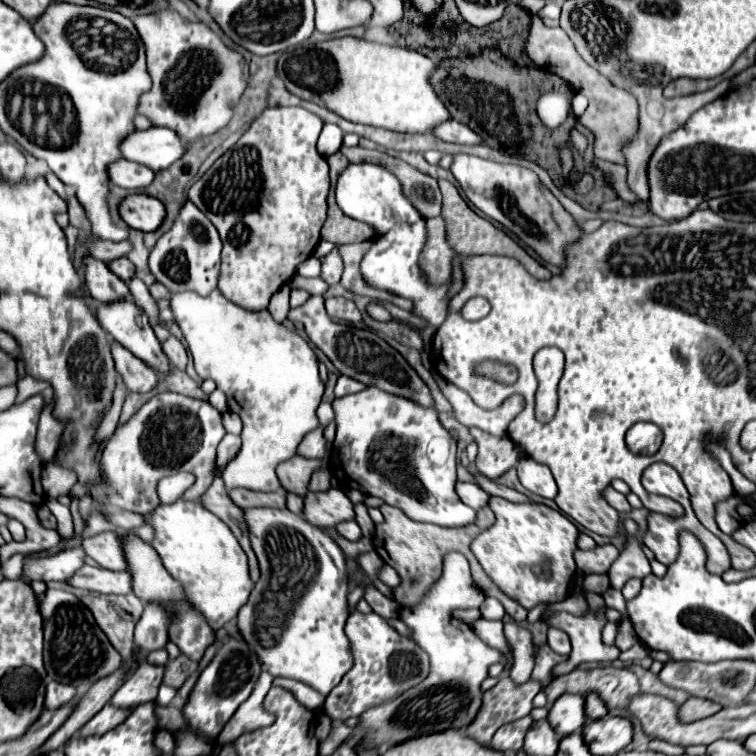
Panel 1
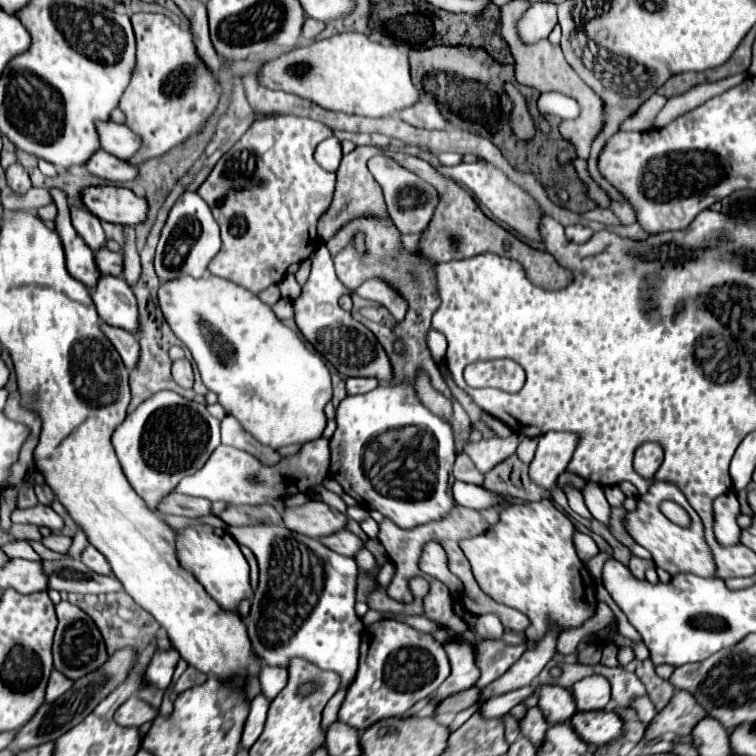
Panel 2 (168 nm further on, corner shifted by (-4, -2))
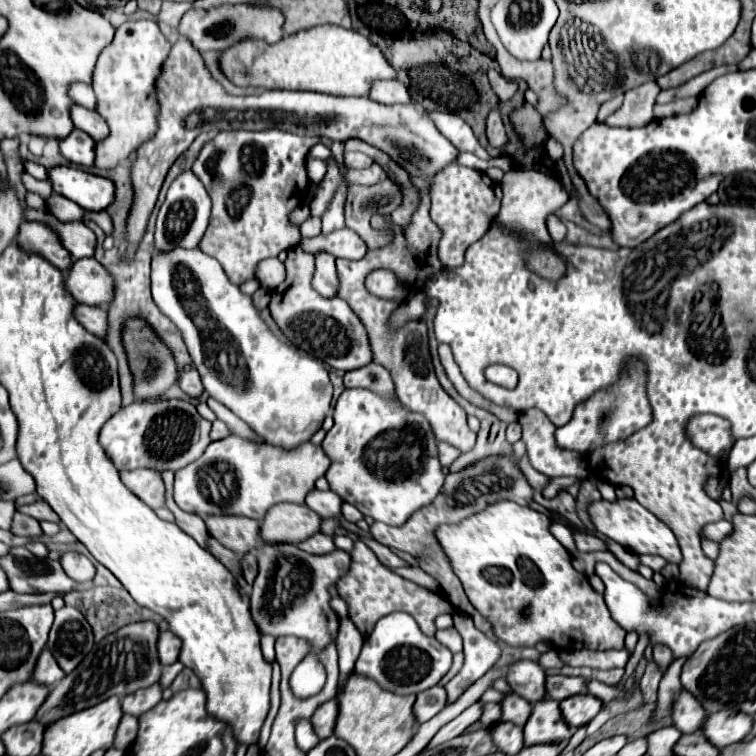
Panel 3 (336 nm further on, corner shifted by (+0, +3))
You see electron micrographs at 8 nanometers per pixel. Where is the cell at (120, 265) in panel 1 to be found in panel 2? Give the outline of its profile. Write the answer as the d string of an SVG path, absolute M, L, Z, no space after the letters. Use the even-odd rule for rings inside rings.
M102 247L100 251L94 251L96 267L102 275L120 275L122 273L122 255L112 253L108 247Z

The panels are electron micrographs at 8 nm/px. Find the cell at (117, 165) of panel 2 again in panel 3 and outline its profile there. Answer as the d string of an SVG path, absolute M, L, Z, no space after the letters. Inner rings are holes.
M74 130L64 142L60 142L62 156L78 166L94 166L96 160L96 142L82 130Z

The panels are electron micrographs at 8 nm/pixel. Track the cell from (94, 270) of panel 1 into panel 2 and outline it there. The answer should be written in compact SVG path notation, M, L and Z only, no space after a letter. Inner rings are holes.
M50 189L50 195L54 197L54 203L58 207L58 215L56 215L56 233L60 235L64 253L66 253L66 267L70 269L70 275L78 281L82 281L88 289L92 289L98 279L100 279L100 271L94 263L92 251L90 247L84 243L84 239L80 239L80 235L76 235L72 223L70 223L70 213L68 213L68 199L66 193L62 189Z

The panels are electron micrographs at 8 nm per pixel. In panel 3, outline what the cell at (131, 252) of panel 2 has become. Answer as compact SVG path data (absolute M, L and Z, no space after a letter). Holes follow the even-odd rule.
M88 212L86 218L88 220L94 220L106 232L106 236L112 236L114 226L112 226L112 220L110 220L110 214L108 212Z

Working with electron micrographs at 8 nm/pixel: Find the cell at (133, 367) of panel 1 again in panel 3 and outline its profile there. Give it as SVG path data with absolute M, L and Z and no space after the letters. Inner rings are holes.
M78 304L76 306L76 318L82 322L82 326L100 336L100 338L106 338L108 336L108 312L104 308L94 308L94 306L84 306L84 304Z

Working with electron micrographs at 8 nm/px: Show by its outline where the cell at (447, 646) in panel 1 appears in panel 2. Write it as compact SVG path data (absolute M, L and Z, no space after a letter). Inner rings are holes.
M452 641L452 643L446 645L446 653L448 653L450 665L452 665L452 673L446 679L446 683L440 685L440 689L436 693L436 701L446 699L448 695L452 695L456 691L470 689L476 683L476 679L480 677L480 671L478 671L478 667L474 663L472 645Z

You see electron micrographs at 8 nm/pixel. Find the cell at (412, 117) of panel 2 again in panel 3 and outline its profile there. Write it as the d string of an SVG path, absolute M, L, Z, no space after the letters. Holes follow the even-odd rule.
M376 82L376 86L372 86L372 100L380 102L380 104L410 104L412 98L408 94L408 88L400 82Z

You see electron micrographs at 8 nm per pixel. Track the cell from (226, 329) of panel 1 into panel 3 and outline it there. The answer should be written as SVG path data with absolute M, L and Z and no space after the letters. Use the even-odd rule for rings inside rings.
M200 248L196 250L174 250L172 254L156 254L154 260L152 260L152 298L156 302L156 306L160 308L162 314L166 314L174 324L176 328L180 330L182 338L184 338L184 344L192 356L192 362L196 366L196 370L200 372L200 378L202 378L202 384L204 384L204 390L216 398L218 402L222 402L226 408L230 408L238 418L242 418L258 436L262 436L266 442L274 444L274 446L284 446L284 448L292 448L292 446L298 446L300 442L306 442L310 440L320 428L322 428L322 422L330 410L330 402L332 402L332 382L328 378L328 370L324 368L324 362L314 358L312 354L306 354L304 350L296 348L290 340L280 340L272 334L272 330L268 328L268 324L260 318L260 312L256 310L254 302L250 296L242 294L240 288L236 284L232 284L224 272L224 268L214 260L214 258L208 258Z

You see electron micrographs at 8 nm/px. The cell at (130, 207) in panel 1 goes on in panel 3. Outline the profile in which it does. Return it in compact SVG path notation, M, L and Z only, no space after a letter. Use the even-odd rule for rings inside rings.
M56 166L50 170L50 180L58 194L74 200L88 212L106 210L116 200L116 186L112 180L88 174L78 168Z

